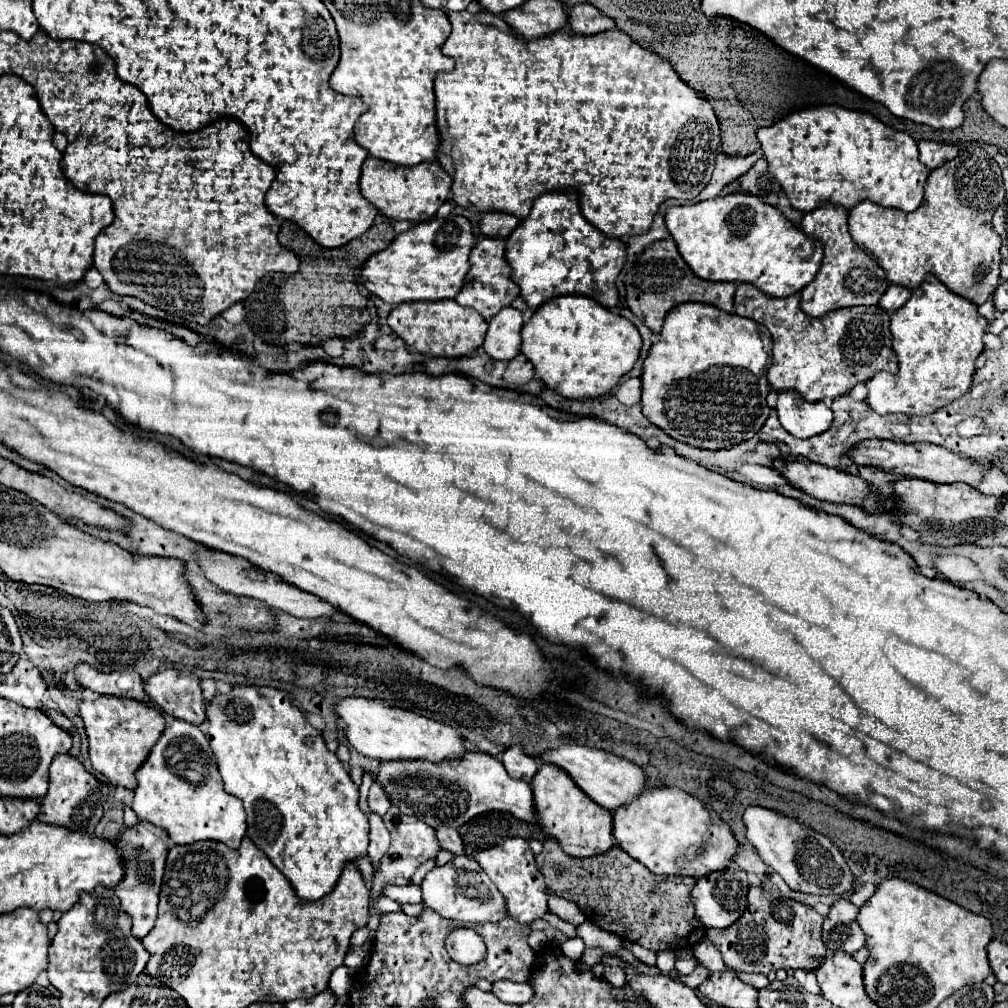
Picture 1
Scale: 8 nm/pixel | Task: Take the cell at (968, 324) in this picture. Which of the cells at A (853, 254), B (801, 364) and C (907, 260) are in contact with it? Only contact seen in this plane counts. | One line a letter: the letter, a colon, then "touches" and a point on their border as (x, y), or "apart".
A: apart
B: touches (893, 350)
C: touches (947, 288)

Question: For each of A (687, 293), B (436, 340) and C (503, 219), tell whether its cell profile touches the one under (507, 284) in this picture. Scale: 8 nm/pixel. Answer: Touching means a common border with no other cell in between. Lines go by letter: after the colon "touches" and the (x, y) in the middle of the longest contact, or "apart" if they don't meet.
A: apart
B: touches (471, 308)
C: touches (494, 237)

